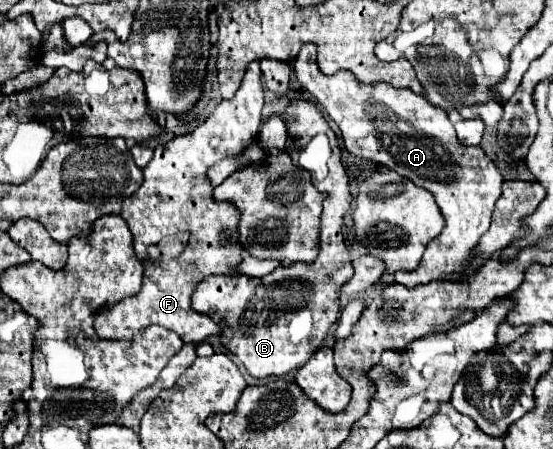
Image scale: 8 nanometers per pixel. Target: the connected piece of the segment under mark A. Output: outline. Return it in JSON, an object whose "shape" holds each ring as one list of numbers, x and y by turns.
{"shape":[[311,43,301,47,293,67,301,87,317,99,341,129,343,143,351,155,387,169,393,169,395,165,395,171,401,177,411,179,415,185,433,193,445,217,443,231,427,245,419,267,411,273,395,273,395,281,411,289,431,279,461,275,474,258,473,249,479,239,489,229,495,201,501,195,503,175,497,165,479,145,467,147,459,143,447,113,411,89,393,89,387,83,361,85,355,83,355,77,349,71,323,77,315,63,315,45]]}

